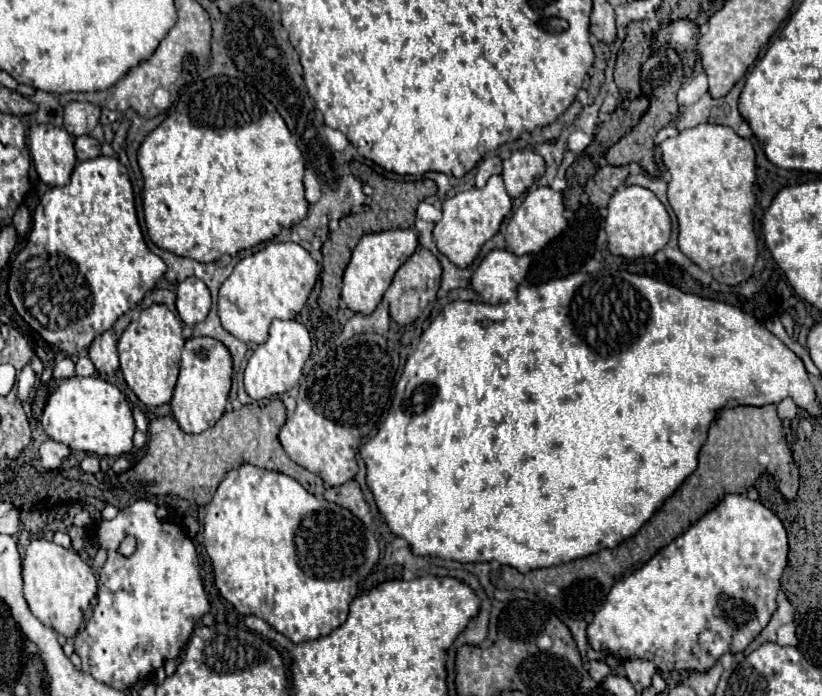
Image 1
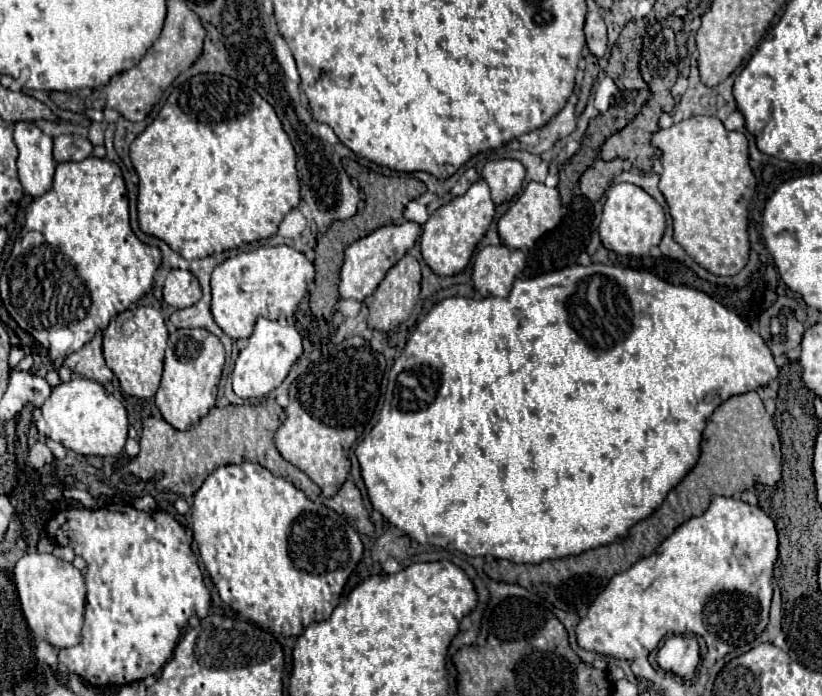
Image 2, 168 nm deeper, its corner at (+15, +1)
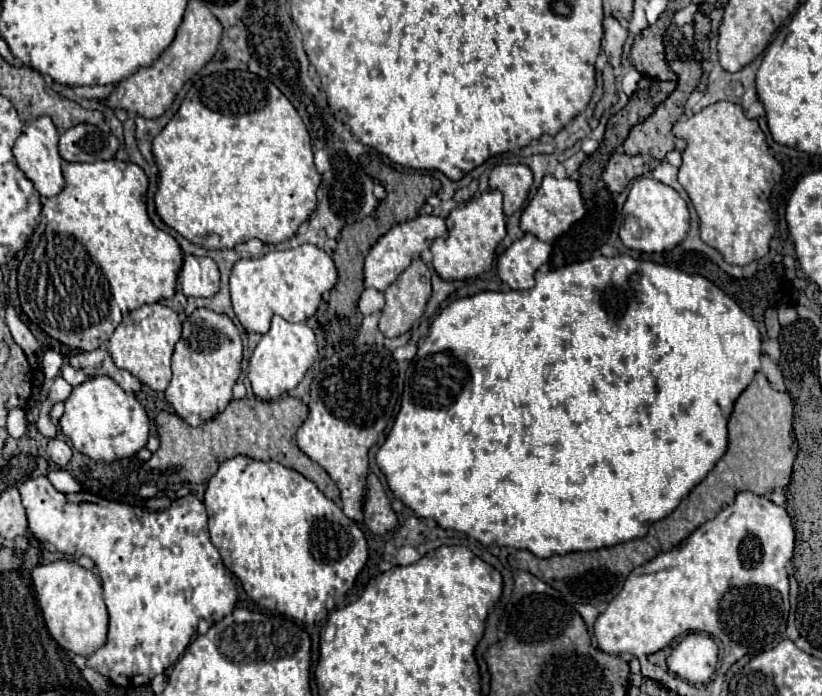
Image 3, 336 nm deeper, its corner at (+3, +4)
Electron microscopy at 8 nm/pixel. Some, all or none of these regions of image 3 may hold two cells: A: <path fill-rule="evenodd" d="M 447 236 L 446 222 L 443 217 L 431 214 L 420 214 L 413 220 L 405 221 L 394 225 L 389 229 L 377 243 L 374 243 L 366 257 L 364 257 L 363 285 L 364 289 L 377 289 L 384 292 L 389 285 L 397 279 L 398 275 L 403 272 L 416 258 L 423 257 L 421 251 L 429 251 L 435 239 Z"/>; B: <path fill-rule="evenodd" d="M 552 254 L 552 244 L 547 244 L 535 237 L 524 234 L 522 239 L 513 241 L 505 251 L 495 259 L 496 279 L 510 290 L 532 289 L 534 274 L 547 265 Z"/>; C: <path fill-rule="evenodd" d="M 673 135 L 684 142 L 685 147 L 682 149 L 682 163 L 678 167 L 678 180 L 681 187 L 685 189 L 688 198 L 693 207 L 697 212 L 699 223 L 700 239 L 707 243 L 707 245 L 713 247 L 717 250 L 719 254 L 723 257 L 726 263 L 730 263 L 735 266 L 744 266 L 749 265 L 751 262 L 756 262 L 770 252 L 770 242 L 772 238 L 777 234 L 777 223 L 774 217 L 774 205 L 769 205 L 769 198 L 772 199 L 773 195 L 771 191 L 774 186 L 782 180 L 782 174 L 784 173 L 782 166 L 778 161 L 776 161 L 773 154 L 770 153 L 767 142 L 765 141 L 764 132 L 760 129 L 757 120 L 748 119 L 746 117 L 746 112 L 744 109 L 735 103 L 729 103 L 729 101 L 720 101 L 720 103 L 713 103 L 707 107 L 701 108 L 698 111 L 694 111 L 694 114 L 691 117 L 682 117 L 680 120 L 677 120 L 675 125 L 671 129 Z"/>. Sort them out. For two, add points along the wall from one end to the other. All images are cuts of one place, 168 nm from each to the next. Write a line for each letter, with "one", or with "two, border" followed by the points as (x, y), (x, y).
A: one
B: one
C: one

